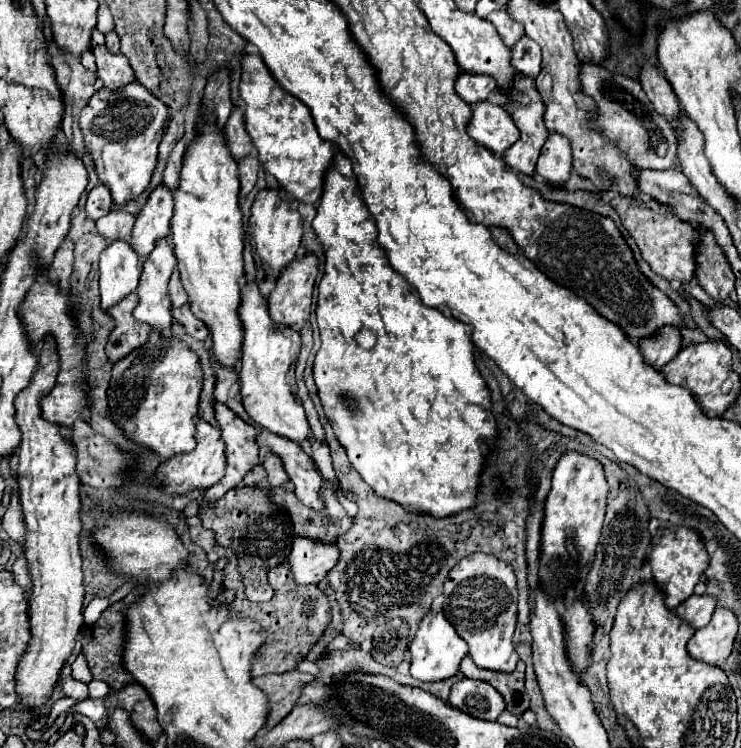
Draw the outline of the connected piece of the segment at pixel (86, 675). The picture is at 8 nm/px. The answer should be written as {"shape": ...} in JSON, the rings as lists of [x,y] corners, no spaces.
{"shape":[[[79,654],[79,656],[77,656],[75,664],[71,666],[71,674],[73,674],[73,678],[75,678],[75,680],[85,682],[85,684],[89,684],[89,682],[93,680],[93,676],[91,676],[91,672],[89,672],[89,668],[87,668],[87,662],[83,660],[83,654]]]}

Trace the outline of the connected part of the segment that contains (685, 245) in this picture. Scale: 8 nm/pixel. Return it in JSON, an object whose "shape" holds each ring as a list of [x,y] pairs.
{"shape":[[[615,196],[611,200],[613,210],[619,214],[621,224],[627,228],[629,236],[637,242],[643,260],[651,266],[653,272],[661,274],[671,282],[689,282],[695,274],[695,246],[693,240],[697,238],[695,228],[683,220],[679,220],[671,210],[659,206],[659,212],[649,210],[641,200]]]}

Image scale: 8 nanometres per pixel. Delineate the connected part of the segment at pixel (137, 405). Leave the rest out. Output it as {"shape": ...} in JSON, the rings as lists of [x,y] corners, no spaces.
{"shape":[[[171,330],[151,332],[143,348],[129,352],[123,360],[119,360],[119,364],[113,364],[113,376],[107,390],[111,418],[117,426],[125,430],[125,434],[131,440],[153,448],[161,456],[161,460],[169,460],[175,454],[185,454],[195,448],[197,430],[195,430],[193,418],[197,416],[201,388],[203,388],[203,372],[199,366],[199,356]]]}

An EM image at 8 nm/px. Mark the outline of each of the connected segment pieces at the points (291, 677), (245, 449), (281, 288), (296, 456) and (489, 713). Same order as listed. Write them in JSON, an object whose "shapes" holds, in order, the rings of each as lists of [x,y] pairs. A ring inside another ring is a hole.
{"shapes":[[[[297,670],[287,674],[265,674],[253,680],[253,684],[265,690],[265,694],[269,696],[271,712],[269,712],[265,728],[273,728],[295,708],[303,686],[309,682],[313,682],[313,676],[297,672]]],[[[215,404],[215,412],[225,440],[227,470],[219,484],[207,488],[207,492],[203,494],[205,500],[219,500],[227,490],[239,486],[243,482],[243,476],[259,464],[259,446],[255,444],[257,428],[243,422],[233,410],[223,404]]],[[[305,254],[283,268],[269,296],[269,314],[275,322],[287,322],[295,328],[303,326],[311,314],[317,266],[317,256]]],[[[263,430],[257,436],[257,444],[267,446],[271,452],[275,452],[283,460],[285,472],[295,484],[295,496],[303,504],[307,504],[307,508],[315,508],[315,512],[319,512],[319,508],[323,508],[323,500],[319,496],[323,476],[319,474],[311,456],[293,440],[275,436],[273,432],[267,432],[267,430]]],[[[461,678],[453,684],[449,704],[473,718],[479,720],[497,720],[497,716],[505,710],[503,696],[491,688],[487,682]]]]}

